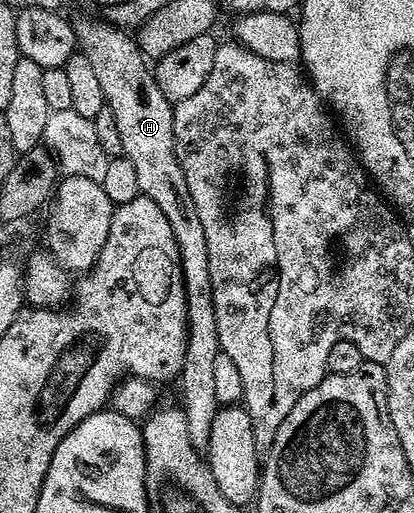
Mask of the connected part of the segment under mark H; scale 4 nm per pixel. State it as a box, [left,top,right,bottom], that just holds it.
[74,16,220,452]

